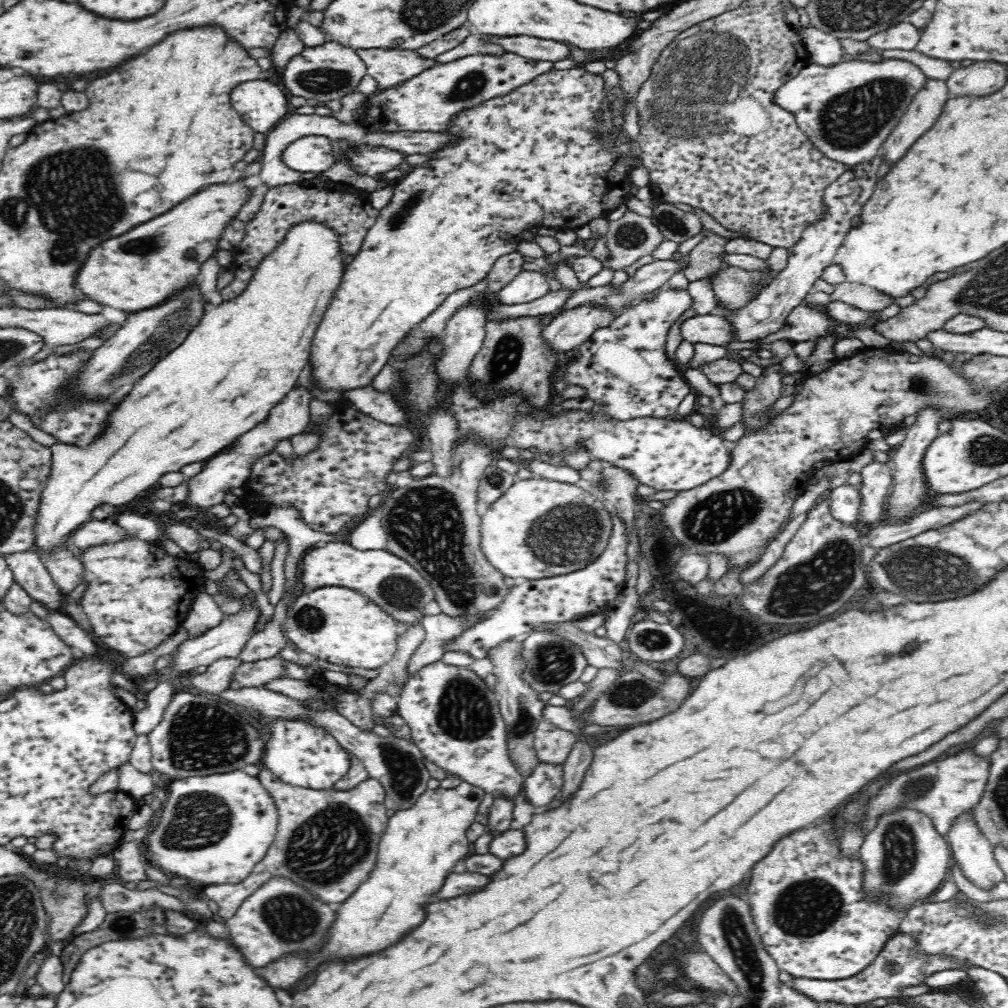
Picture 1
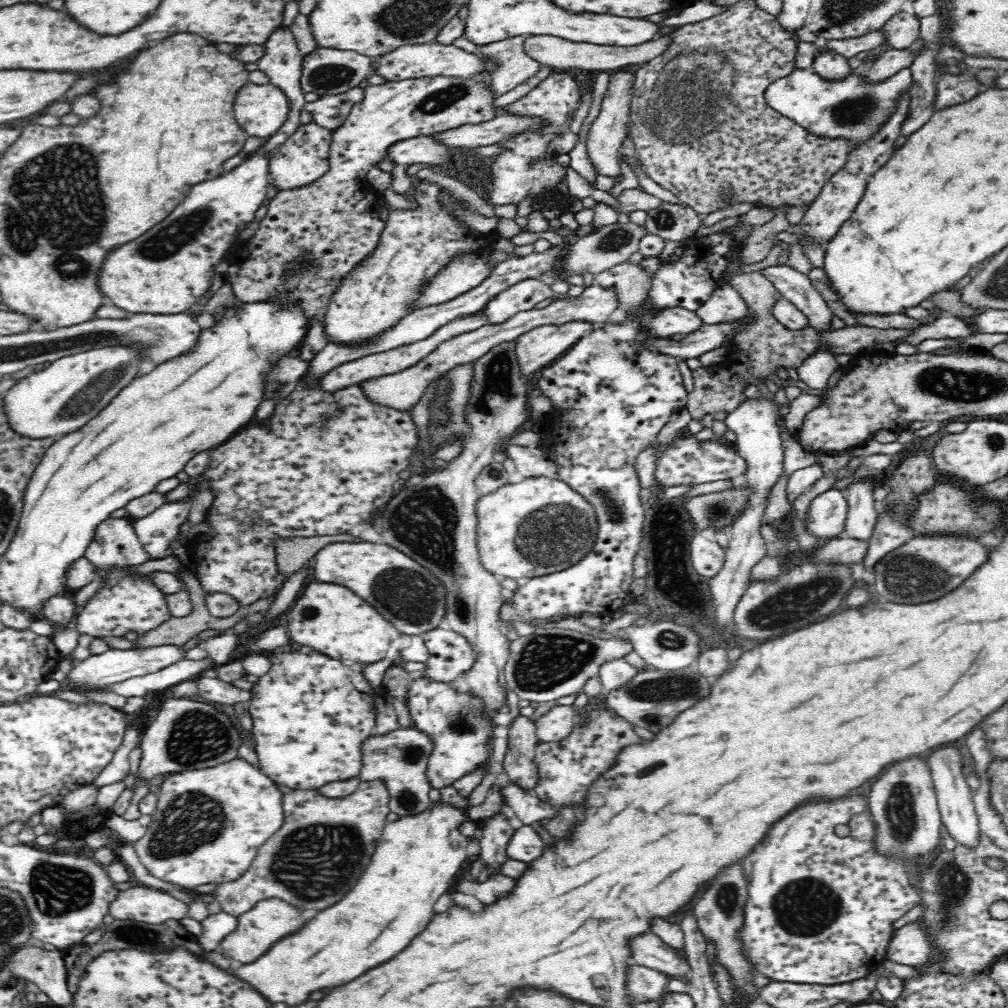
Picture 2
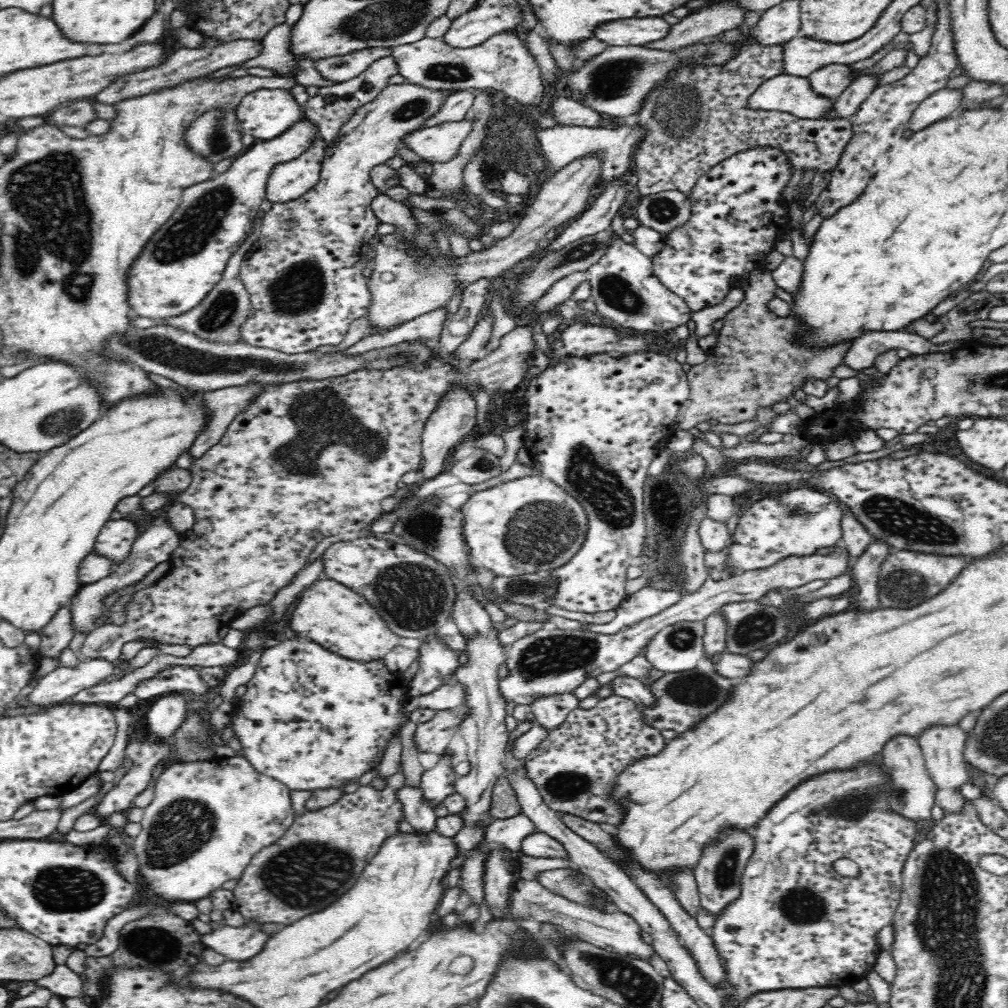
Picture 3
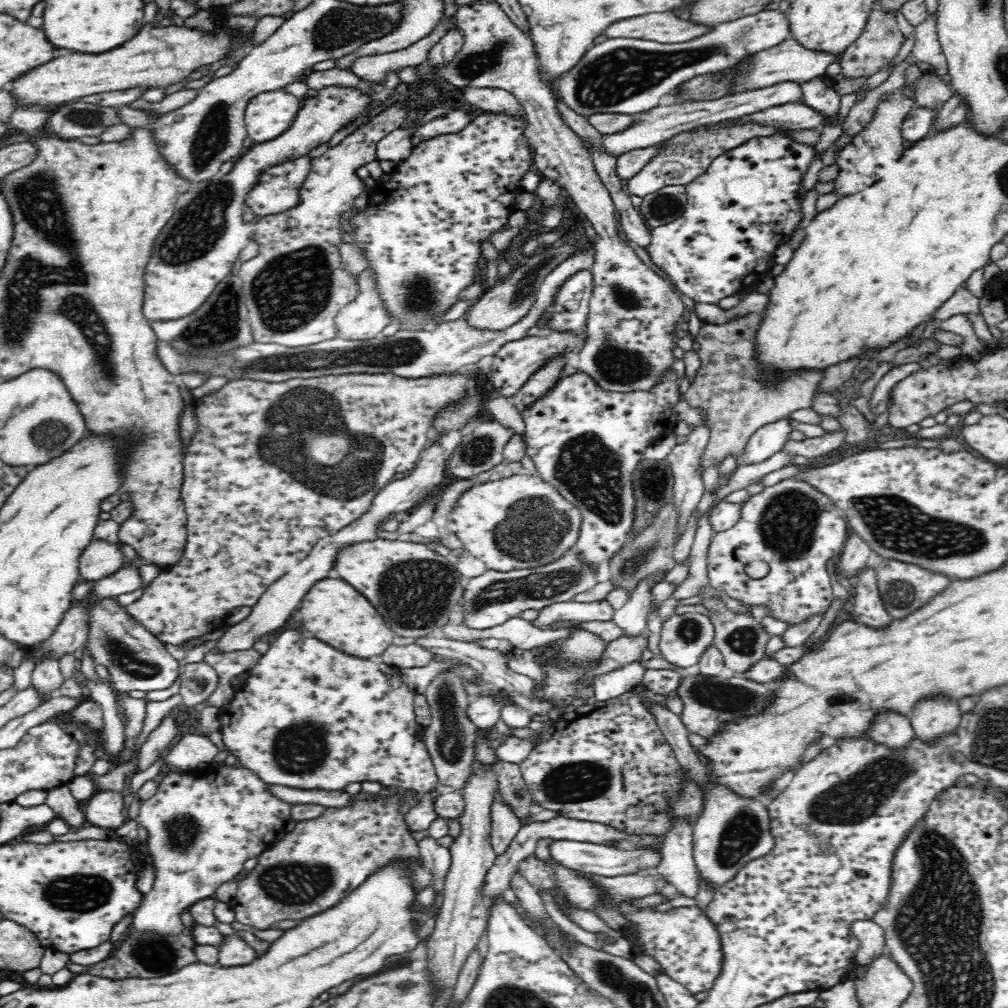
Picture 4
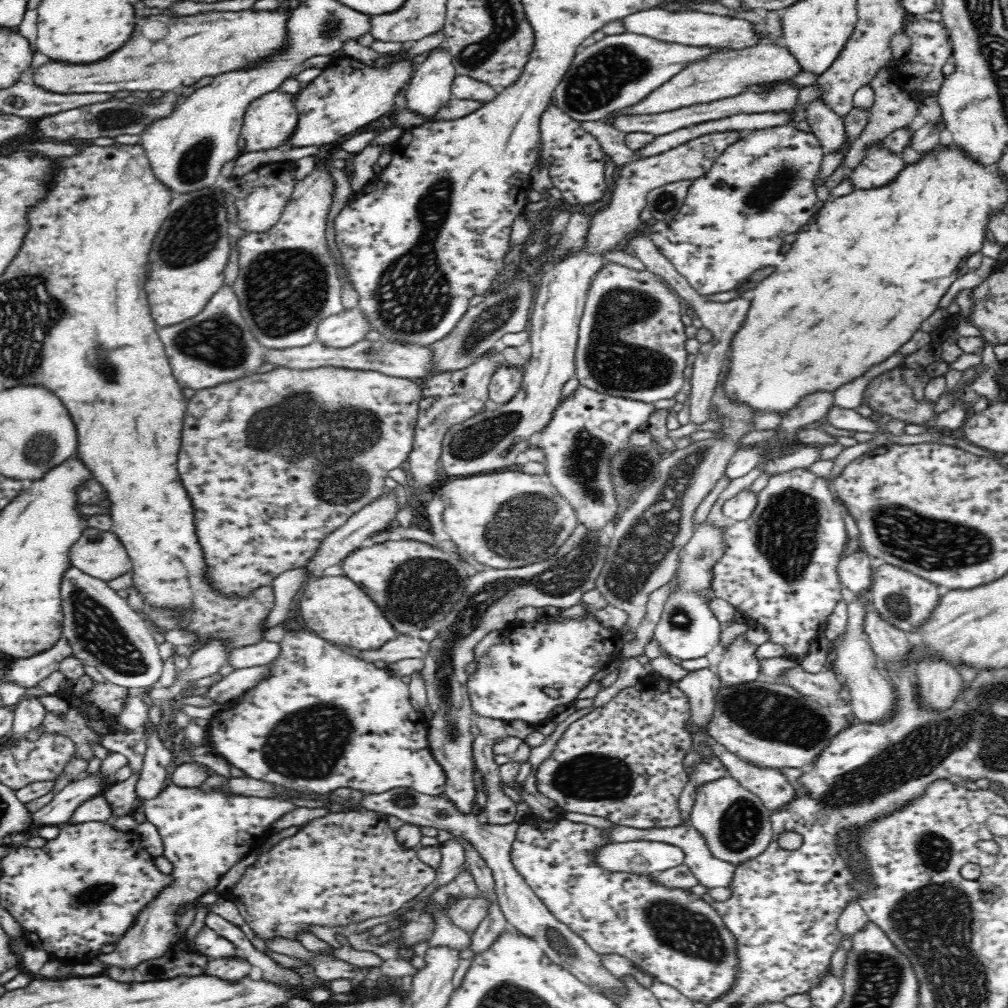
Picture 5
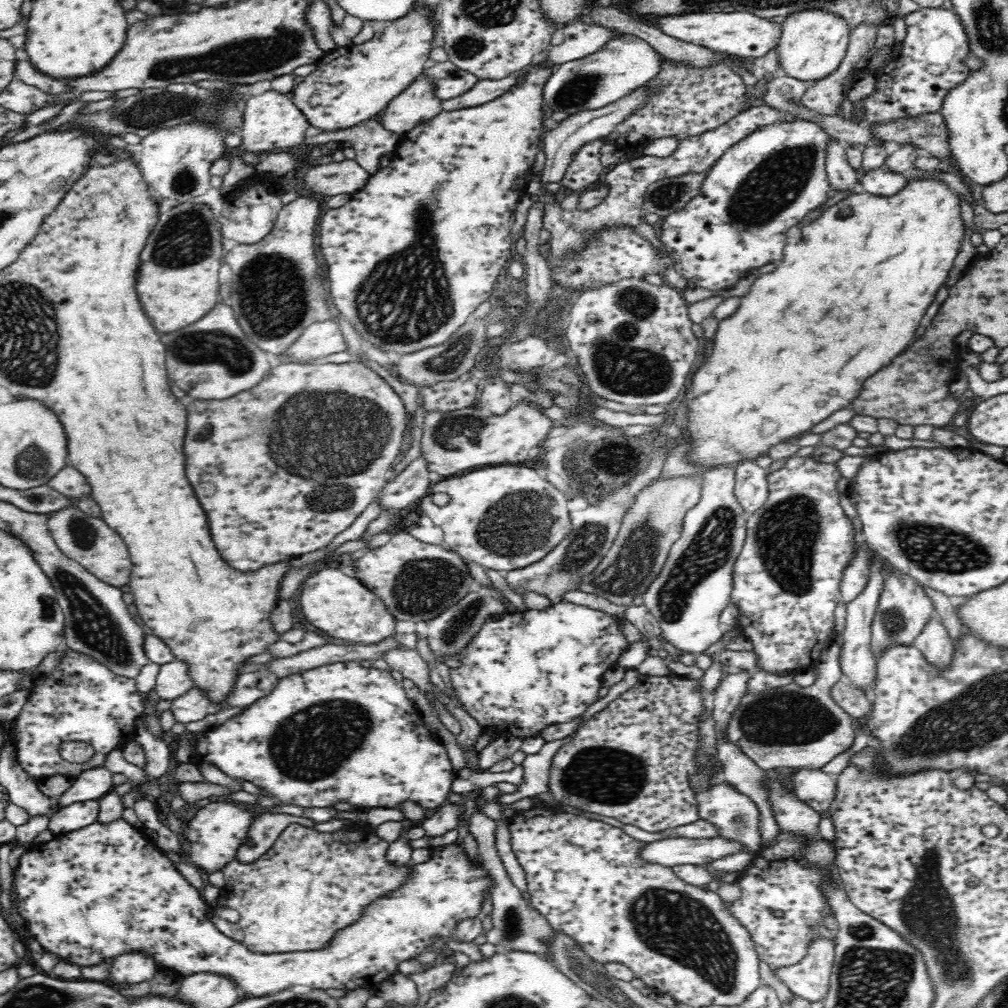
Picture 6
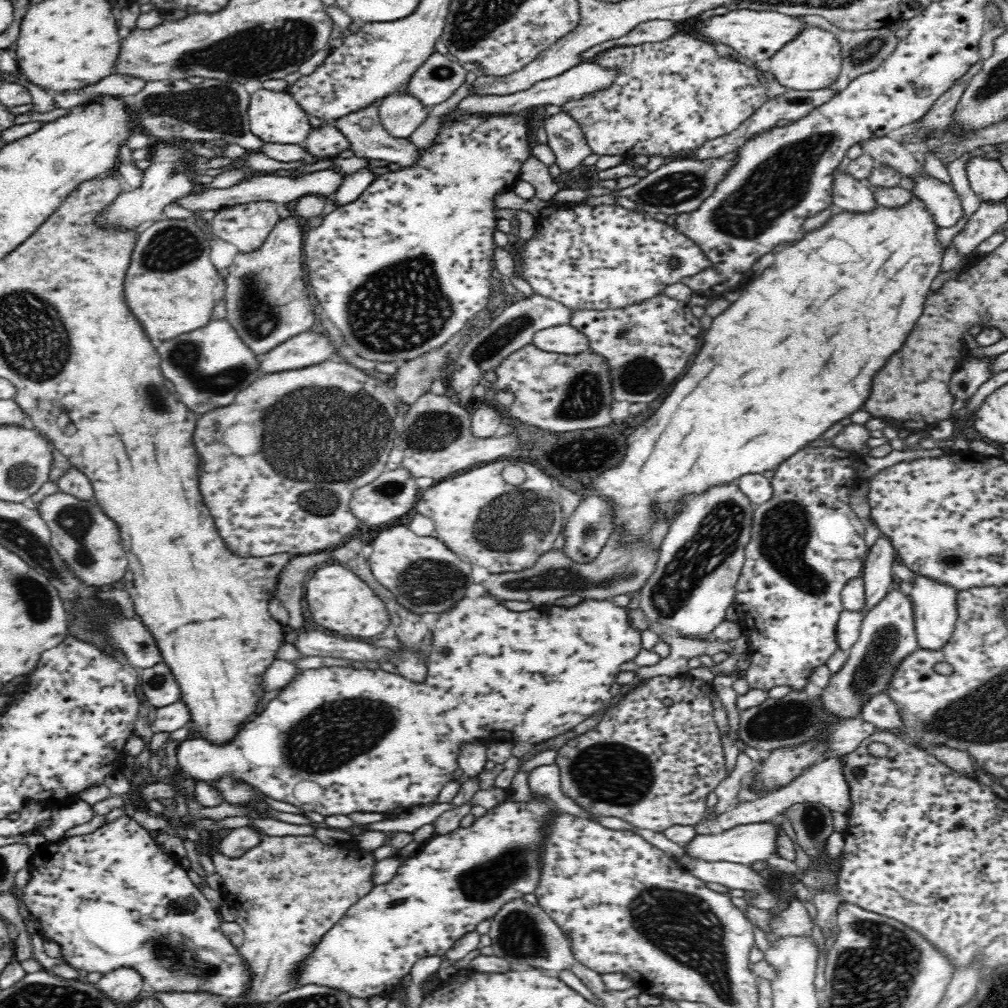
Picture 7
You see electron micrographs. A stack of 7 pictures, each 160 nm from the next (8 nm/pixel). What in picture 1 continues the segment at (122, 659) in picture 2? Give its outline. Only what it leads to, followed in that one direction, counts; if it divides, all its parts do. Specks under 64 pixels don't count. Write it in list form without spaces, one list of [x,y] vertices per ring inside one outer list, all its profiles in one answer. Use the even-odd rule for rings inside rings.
[[[241,596],[242,606],[238,612],[234,614],[225,615],[222,622],[205,632],[202,636],[186,639],[183,641],[177,651],[175,657],[171,662],[171,668],[178,670],[183,677],[188,677],[192,669],[198,668],[198,666],[210,666],[216,660],[221,658],[239,658],[242,649],[247,645],[248,639],[255,632],[256,624],[263,618],[256,600]]]

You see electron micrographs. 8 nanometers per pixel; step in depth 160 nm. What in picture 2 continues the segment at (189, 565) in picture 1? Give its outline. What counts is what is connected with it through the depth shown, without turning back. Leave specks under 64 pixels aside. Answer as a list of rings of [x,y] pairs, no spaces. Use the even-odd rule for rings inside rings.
[[[112,566],[100,570],[101,587],[87,600],[78,615],[77,631],[86,632],[90,636],[116,636],[124,638],[128,632],[134,632],[141,637],[165,623],[172,613],[168,608],[166,596],[149,578],[133,566]]]

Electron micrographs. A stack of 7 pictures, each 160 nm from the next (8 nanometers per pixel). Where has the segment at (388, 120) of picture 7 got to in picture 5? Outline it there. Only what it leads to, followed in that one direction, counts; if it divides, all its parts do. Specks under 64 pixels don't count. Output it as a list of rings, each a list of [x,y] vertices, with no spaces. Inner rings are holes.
[[[448,48],[430,50],[405,86],[405,106],[431,120],[453,98],[451,88],[455,78]]]

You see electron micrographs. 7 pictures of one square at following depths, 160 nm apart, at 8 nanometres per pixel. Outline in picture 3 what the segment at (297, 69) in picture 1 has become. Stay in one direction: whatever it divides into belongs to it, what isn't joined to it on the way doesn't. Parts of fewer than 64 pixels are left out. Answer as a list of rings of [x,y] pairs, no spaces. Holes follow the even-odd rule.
[[[370,48],[340,56],[318,58],[314,68],[324,81],[341,83],[360,76],[375,60],[390,57],[390,49]]]

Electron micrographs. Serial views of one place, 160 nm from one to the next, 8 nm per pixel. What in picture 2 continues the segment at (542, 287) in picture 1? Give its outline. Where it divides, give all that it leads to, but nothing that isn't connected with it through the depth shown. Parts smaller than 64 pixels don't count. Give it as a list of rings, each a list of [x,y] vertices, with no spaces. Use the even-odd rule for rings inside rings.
[[[527,279],[498,293],[482,313],[490,319],[489,325],[500,325],[517,313],[533,310],[542,300],[552,298],[554,294],[541,279]]]

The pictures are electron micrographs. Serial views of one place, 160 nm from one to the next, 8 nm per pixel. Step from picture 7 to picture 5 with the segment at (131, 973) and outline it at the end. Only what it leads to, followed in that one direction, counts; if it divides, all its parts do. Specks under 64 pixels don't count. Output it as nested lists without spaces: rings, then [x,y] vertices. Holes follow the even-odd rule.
[[[174,784],[169,785],[160,792],[157,798],[142,801],[144,806],[143,820],[154,824],[161,836],[163,843],[163,855],[172,865],[172,882],[164,886],[156,898],[152,898],[142,910],[136,914],[132,926],[122,934],[120,942],[116,944],[116,950],[112,954],[98,956],[100,962],[120,966],[120,968],[134,968],[136,964],[160,958],[172,944],[178,934],[178,918],[181,910],[188,904],[194,904],[203,894],[215,890],[219,880],[228,870],[240,864],[244,858],[254,853],[266,839],[273,834],[273,824],[280,820],[288,811],[296,808],[292,800],[263,798],[251,795],[240,795],[225,790],[225,788],[200,790],[200,787],[182,788]]]

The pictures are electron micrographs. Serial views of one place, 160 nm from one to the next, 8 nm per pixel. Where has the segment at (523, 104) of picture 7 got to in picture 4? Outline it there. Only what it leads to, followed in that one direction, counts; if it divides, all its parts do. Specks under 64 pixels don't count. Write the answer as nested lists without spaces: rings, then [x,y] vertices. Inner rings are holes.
[[[764,9],[762,12],[742,17],[732,22],[719,24],[702,37],[694,38],[689,42],[675,44],[660,44],[644,39],[612,38],[604,40],[602,44],[590,48],[584,56],[573,66],[564,72],[556,80],[556,93],[574,112],[582,116],[590,116],[596,113],[638,114],[657,107],[660,97],[673,93],[678,85],[690,78],[702,74],[715,73],[720,70],[730,69],[740,63],[745,57],[780,45],[784,40],[792,37],[789,30],[789,20],[786,11]]]

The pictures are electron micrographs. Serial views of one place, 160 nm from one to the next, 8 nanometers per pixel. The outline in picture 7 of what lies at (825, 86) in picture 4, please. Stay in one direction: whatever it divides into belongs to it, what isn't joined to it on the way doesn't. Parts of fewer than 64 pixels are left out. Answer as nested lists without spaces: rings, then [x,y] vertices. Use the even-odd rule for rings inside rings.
[[[840,167],[832,174],[833,204],[848,212],[868,212],[876,208],[876,199],[866,182],[854,178]]]

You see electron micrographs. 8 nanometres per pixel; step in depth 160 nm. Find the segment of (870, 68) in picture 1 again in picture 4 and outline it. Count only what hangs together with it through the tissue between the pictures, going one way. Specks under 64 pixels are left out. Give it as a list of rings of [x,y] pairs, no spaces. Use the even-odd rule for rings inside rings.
[[[786,80],[786,82],[778,82],[778,84],[764,88],[754,88],[754,90],[746,90],[739,93],[734,92],[734,94],[711,101],[688,101],[671,106],[658,105],[640,113],[640,118],[636,122],[632,122],[626,130],[616,132],[616,134],[600,134],[600,142],[598,144],[591,144],[589,140],[581,138],[581,136],[578,137],[580,137],[580,141],[582,141],[582,145],[584,145],[584,149],[588,151],[588,154],[592,154],[596,149],[602,149],[608,155],[616,157],[617,160],[625,152],[660,145],[668,138],[672,138],[674,134],[682,132],[682,130],[698,128],[698,126],[710,124],[710,122],[740,119],[743,116],[748,116],[773,106],[788,104],[789,102],[803,103],[803,92],[800,84]]]

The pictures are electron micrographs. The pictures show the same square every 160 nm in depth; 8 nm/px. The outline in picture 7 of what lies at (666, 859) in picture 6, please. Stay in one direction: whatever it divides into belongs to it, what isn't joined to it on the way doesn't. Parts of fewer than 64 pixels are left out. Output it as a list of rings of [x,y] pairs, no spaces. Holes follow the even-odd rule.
[[[766,822],[736,825],[734,828],[722,831],[711,832],[709,834],[697,834],[686,844],[682,845],[685,855],[693,860],[703,862],[734,862],[750,865],[757,860],[766,860],[772,870],[780,873],[795,875],[797,866],[794,861],[775,856],[776,850],[776,827],[774,824]]]

